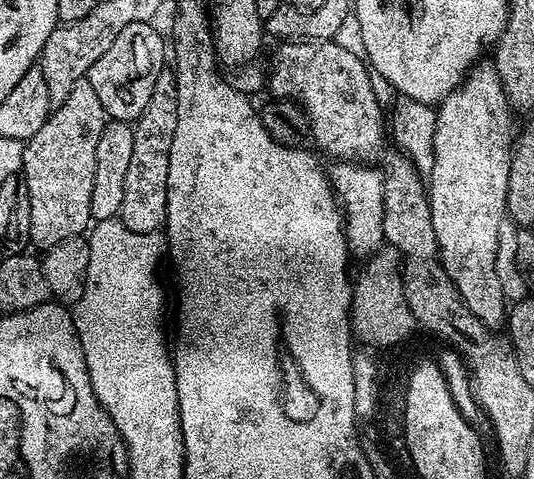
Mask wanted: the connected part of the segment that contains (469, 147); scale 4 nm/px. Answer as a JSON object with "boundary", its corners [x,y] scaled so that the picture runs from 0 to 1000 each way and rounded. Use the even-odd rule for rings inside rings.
{"boundary":[[[903,129],[880,144],[871,167],[852,192],[843,192],[818,219],[815,255],[815,342],[801,365],[801,407],[809,472],[820,499],[820,530],[828,559],[850,587],[865,633],[912,685],[931,687],[931,676],[949,666],[951,633],[940,620],[942,578],[931,572],[931,526],[936,491],[933,474],[949,457],[948,407],[955,322],[966,290],[959,219],[931,148]]]}

